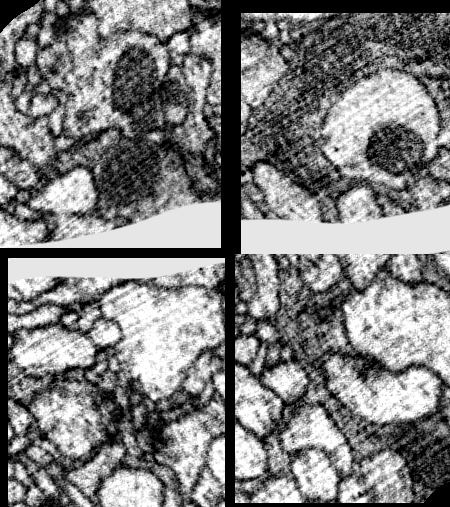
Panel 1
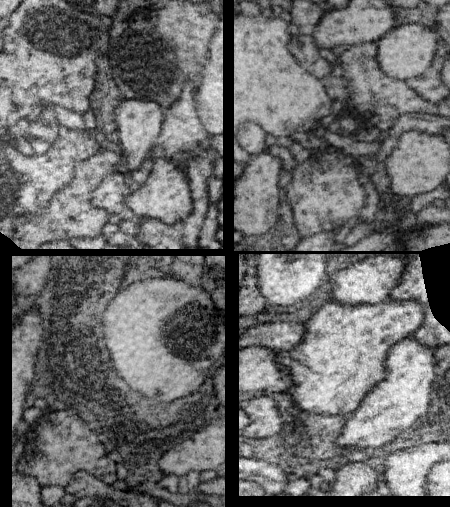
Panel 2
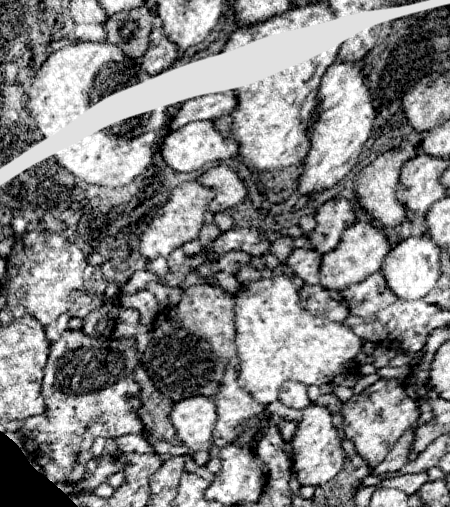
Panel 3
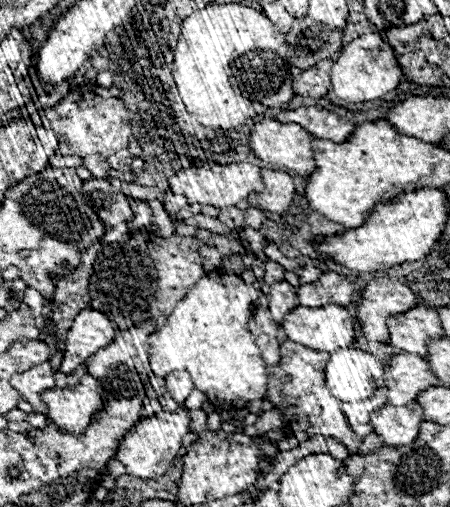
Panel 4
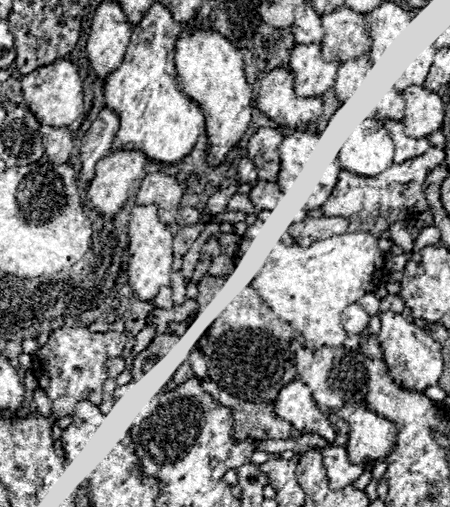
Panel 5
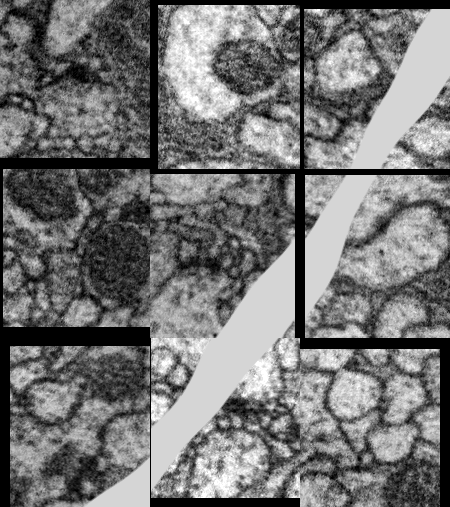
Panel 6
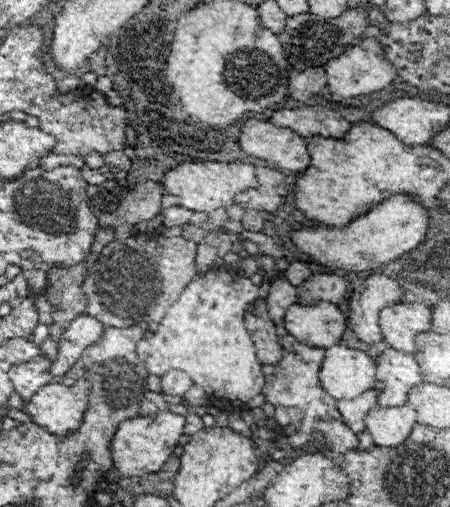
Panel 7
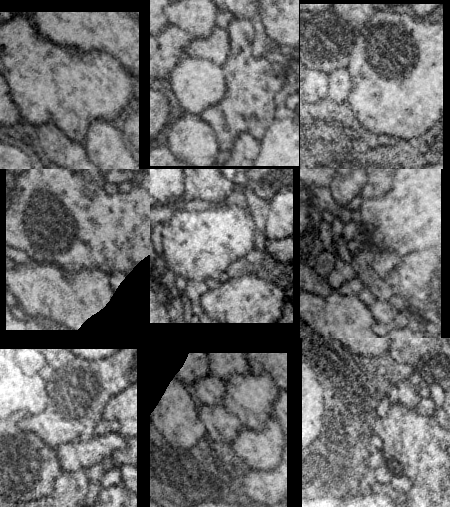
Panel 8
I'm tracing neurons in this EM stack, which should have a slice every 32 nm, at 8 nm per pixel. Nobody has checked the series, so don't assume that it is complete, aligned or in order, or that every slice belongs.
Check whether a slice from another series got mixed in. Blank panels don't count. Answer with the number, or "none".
none

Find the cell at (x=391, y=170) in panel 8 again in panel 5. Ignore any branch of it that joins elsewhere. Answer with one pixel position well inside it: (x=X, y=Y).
(x=306, y=233)

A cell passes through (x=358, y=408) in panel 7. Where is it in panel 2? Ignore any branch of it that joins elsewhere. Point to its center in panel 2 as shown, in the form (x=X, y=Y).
(x=430, y=87)

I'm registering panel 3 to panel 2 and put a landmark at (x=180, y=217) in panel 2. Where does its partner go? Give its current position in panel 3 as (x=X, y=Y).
(x=265, y=490)

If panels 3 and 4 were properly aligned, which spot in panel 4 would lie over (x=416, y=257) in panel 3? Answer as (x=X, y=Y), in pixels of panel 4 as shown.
(x=366, y=372)

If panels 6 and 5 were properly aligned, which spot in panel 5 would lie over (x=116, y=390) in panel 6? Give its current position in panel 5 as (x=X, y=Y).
(x=361, y=376)

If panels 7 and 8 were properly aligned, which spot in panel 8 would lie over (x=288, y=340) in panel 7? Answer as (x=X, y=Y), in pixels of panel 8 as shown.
(x=224, y=143)

